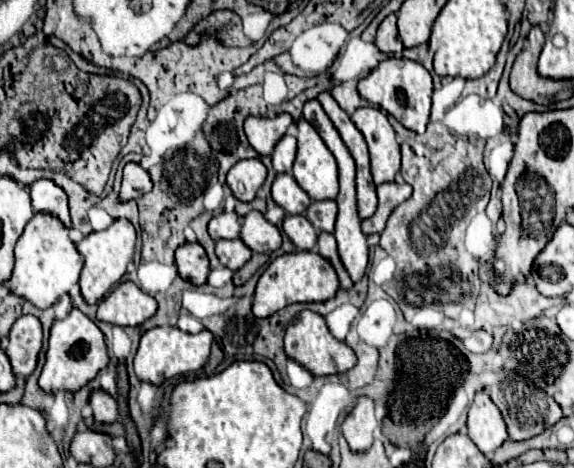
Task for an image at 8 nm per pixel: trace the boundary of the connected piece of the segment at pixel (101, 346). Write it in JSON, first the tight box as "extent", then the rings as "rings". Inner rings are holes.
{"extent":[38,309,108,393],"rings":[[[72,309],[66,319],[54,321],[50,329],[46,363],[42,367],[38,385],[44,393],[58,393],[58,391],[76,393],[88,381],[92,381],[98,375],[98,371],[102,371],[106,365],[108,365],[108,353],[106,353],[104,333],[84,313]]]}

